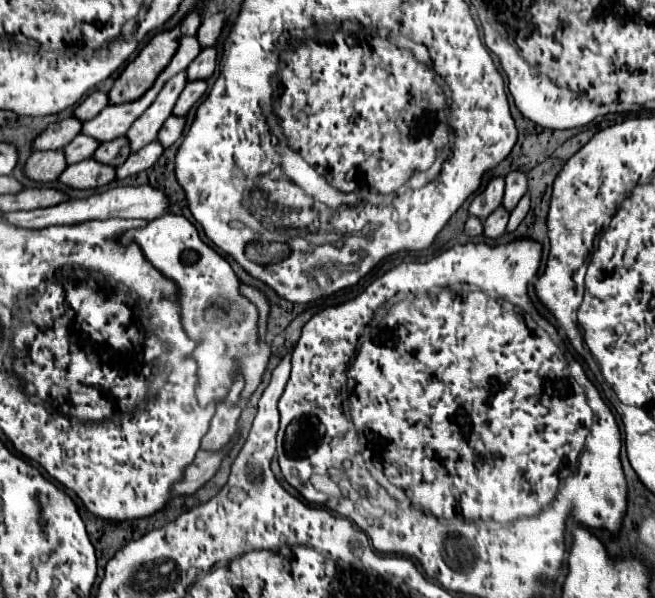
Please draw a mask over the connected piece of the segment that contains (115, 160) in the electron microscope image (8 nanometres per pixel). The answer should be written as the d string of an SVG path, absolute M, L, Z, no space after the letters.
M117 138L117 142L103 142L93 158L97 158L97 162L105 162L113 168L121 166L129 156L129 146L127 146L127 138Z

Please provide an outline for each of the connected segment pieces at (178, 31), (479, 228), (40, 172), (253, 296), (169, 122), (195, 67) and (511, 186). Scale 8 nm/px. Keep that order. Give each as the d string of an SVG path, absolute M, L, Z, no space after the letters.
M191 12L175 30L161 32L161 34L153 36L151 42L139 52L139 56L133 62L129 62L127 68L121 72L121 76L113 82L113 86L109 90L109 104L125 104L125 102L133 102L133 100L141 98L153 86L153 82L159 76L159 72L171 62L173 54L179 48L179 40L183 36L193 36L199 30L199 24L201 24L201 12Z
M469 216L469 220L465 222L465 234L467 236L481 236L483 234L483 222L479 218Z
M63 150L33 152L25 162L25 176L33 182L53 182L65 170Z
M241 284L241 294L245 294L259 308L259 314L261 314L261 334L265 334L265 330L267 330L267 316L269 316L269 302L267 302L265 294L259 292L257 288L245 286L245 284Z
M169 116L169 118L165 120L165 124L161 126L159 134L157 134L157 142L159 142L163 148L169 148L177 138L181 138L183 126L185 126L185 118Z
M203 48L199 52L199 56L185 70L187 72L187 82L207 80L215 72L215 60L217 60L215 48Z
M511 172L505 178L505 196L503 196L503 208L507 212L511 212L517 202L523 198L523 194L527 192L527 176L523 172Z

